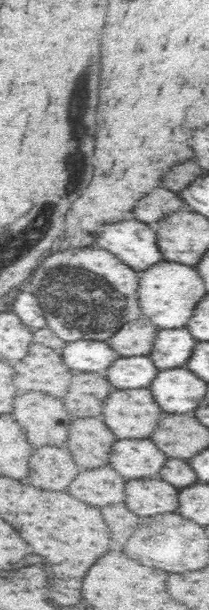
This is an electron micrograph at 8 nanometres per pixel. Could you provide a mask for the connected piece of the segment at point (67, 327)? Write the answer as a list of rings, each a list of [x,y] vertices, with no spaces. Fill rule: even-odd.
[[[75,248],[53,254],[37,268],[29,282],[27,292],[37,294],[47,326],[67,342],[81,338],[109,340],[124,324],[142,316],[137,303],[137,272],[107,250]]]

